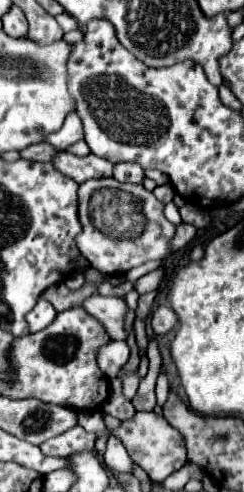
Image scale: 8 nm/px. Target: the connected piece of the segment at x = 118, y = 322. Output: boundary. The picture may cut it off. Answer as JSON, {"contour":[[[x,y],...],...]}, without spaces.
{"contour":[[[91,295],[81,303],[83,309],[89,311],[91,317],[95,317],[105,331],[109,333],[111,339],[127,339],[125,329],[123,329],[123,319],[127,313],[125,301],[117,297],[101,297],[101,295]]]}

